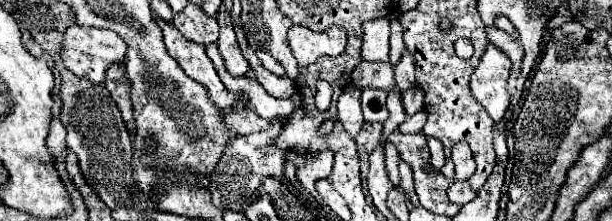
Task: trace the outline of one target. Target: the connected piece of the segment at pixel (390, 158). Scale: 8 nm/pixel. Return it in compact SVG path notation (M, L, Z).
M385 144L385 166L387 166L387 174L389 174L389 180L397 186L399 184L399 172L397 172L397 164L399 164L399 156L395 152L395 146L393 144Z

